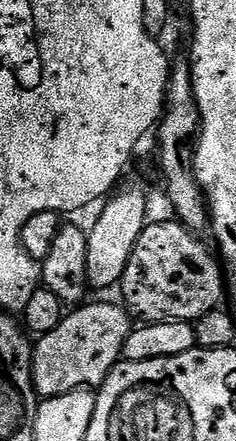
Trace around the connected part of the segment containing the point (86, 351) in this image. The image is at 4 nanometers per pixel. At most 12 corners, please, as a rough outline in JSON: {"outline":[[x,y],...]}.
{"outline":[[73,309],[32,352],[41,399],[99,387],[121,361],[129,311]]}

